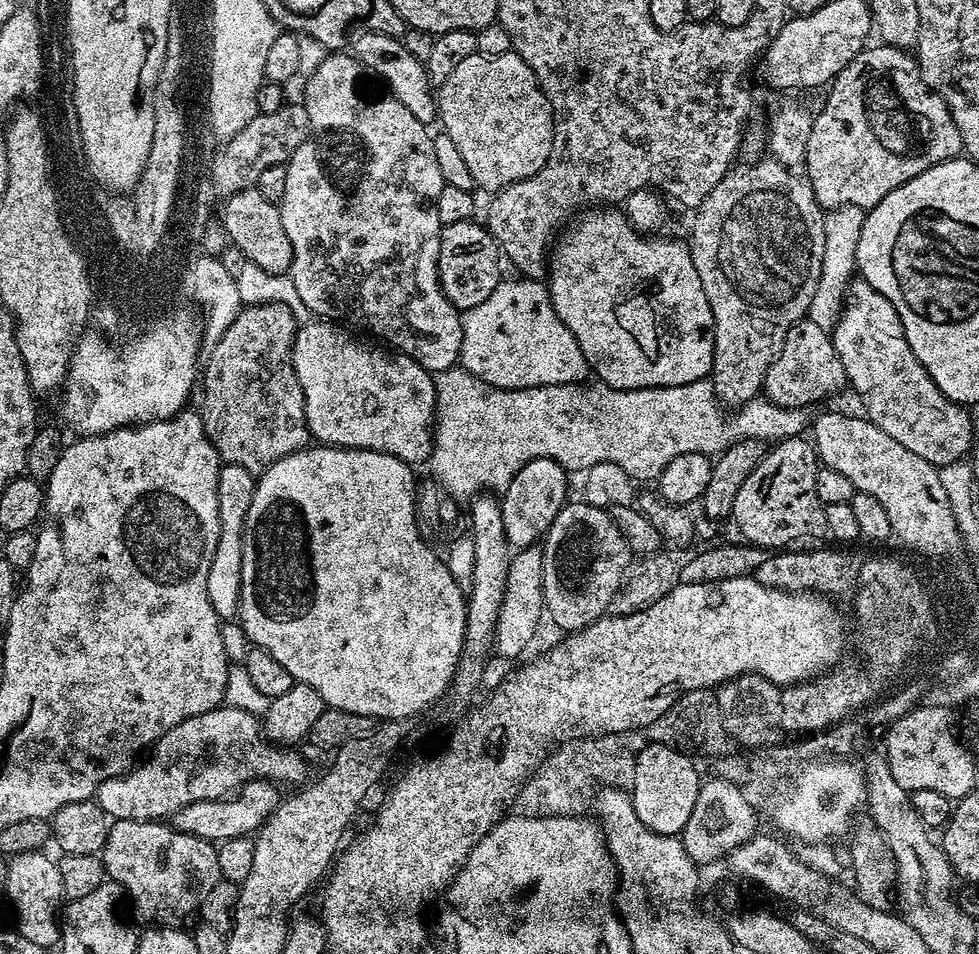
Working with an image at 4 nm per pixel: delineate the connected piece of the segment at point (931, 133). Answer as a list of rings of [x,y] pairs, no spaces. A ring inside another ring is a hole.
[[[877,43],[875,47],[865,47],[857,56],[853,56],[851,62],[836,75],[835,80],[831,81],[830,87],[827,89],[827,91],[829,90],[828,101],[825,102],[824,109],[820,113],[818,111],[815,113],[812,122],[812,133],[806,150],[806,158],[804,159],[806,169],[808,168],[806,179],[814,190],[814,198],[819,202],[821,209],[824,210],[841,208],[847,204],[858,206],[865,210],[873,208],[878,202],[882,202],[882,198],[886,198],[886,194],[890,194],[890,190],[910,182],[910,178],[922,174],[930,166],[941,164],[943,160],[959,157],[962,152],[958,126],[954,126],[954,118],[950,114],[944,99],[937,92],[933,92],[931,88],[928,88],[926,82],[920,77],[920,65],[905,49],[892,48],[889,44],[881,43]]]

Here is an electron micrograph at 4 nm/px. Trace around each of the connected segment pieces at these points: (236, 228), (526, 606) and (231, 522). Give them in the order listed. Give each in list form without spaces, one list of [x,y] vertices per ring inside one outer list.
[[[243,188],[223,201],[224,225],[222,231],[230,244],[242,250],[248,262],[260,266],[270,274],[287,273],[292,266],[294,246],[290,246],[290,237],[282,226],[282,214],[279,207],[270,198],[265,198],[258,189]]]
[[[539,545],[515,551],[509,559],[506,586],[494,630],[494,648],[502,656],[518,656],[531,642],[544,614],[544,553]]]
[[[221,463],[218,474],[218,546],[214,546],[214,558],[210,558],[210,574],[206,577],[206,594],[210,594],[210,606],[221,621],[235,621],[240,610],[242,594],[242,546],[244,527],[250,502],[254,502],[257,477],[246,466]]]

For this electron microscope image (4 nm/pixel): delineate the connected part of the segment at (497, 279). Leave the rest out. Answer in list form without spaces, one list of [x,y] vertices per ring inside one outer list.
[[[475,219],[454,222],[443,225],[440,230],[438,246],[440,289],[444,291],[448,301],[461,310],[481,305],[502,281],[500,247],[496,245],[496,239],[489,234],[487,227],[483,223],[476,223]]]

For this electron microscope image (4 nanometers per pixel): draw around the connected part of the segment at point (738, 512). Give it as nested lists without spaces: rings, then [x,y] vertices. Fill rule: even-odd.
[[[789,438],[776,443],[773,443],[771,447],[765,451],[764,455],[760,457],[760,460],[754,466],[752,473],[745,478],[742,482],[742,486],[738,490],[738,498],[734,498],[734,506],[732,507],[731,519],[736,520],[736,524],[740,527],[740,532],[745,541],[749,545],[756,545],[759,548],[769,550],[780,550],[785,546],[792,546],[795,540],[804,540],[807,536],[824,536],[826,532],[826,514],[824,513],[824,505],[821,504],[818,494],[814,494],[814,474],[818,467],[818,457],[816,455],[815,447],[807,439],[804,438]]]

